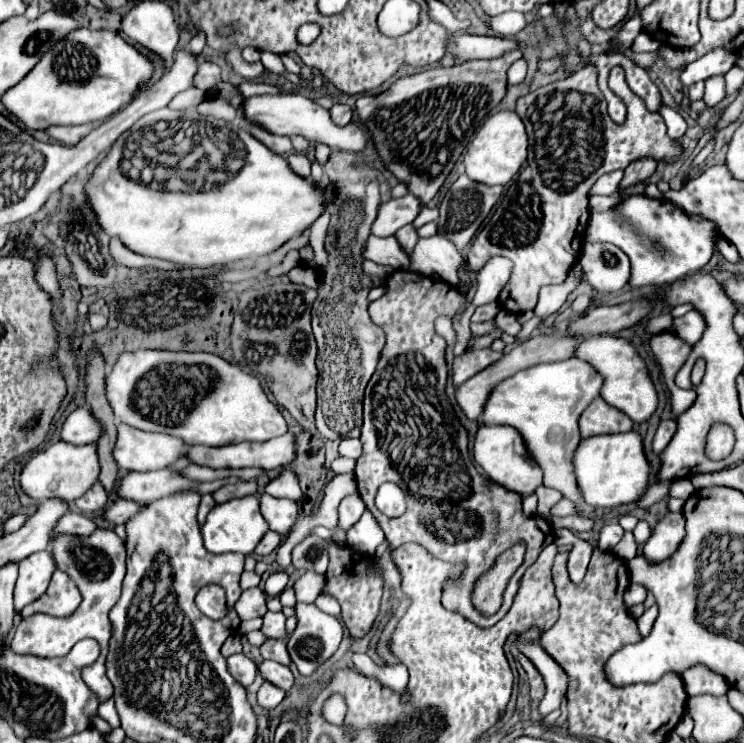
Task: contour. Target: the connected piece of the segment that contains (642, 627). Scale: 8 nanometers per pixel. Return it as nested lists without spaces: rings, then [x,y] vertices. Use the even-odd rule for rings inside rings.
[[[654,604],[652,608],[648,608],[648,610],[636,620],[636,622],[638,622],[638,630],[640,630],[642,636],[648,636],[648,634],[650,634],[656,616],[658,616],[658,606]]]

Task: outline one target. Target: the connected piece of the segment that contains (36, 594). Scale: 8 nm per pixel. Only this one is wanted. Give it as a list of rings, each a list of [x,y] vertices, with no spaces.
[[[48,550],[36,552],[20,560],[20,576],[14,588],[16,612],[20,612],[24,606],[28,606],[30,602],[38,600],[44,594],[54,570],[56,570],[56,564],[52,564],[52,554]]]

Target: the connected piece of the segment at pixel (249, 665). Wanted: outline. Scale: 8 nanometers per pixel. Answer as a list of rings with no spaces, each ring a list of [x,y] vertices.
[[[234,654],[228,658],[228,668],[232,672],[232,676],[242,684],[242,686],[250,686],[258,674],[258,666],[244,654]]]

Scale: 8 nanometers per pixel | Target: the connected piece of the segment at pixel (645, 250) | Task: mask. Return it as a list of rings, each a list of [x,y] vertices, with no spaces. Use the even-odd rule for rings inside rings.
[[[630,196],[624,202],[616,204],[614,208],[606,212],[594,212],[590,216],[590,224],[586,228],[586,240],[604,240],[612,242],[618,248],[622,248],[630,258],[630,288],[642,288],[642,286],[654,286],[654,284],[666,284],[680,280],[692,272],[698,272],[702,266],[708,264],[712,252],[714,252],[714,238],[716,238],[716,224],[708,218],[696,218],[686,212],[682,212],[676,204],[672,204],[666,198],[654,200],[648,196]]]

